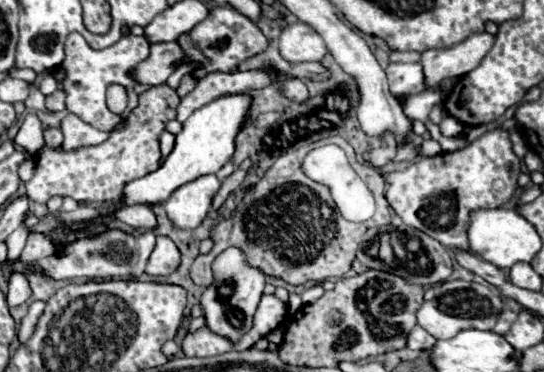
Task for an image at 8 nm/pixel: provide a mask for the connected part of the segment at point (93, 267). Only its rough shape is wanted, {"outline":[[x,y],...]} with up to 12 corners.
{"outline":[[110,229],[56,253],[30,233],[22,259],[54,279],[138,278],[156,244]]}

